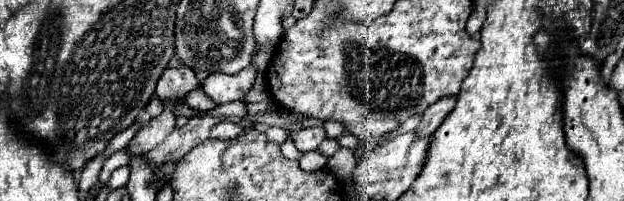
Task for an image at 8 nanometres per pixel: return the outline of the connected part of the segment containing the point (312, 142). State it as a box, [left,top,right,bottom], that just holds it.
[290,127,326,153]

